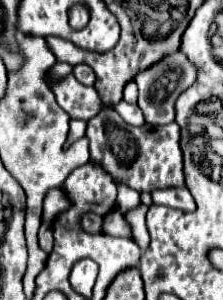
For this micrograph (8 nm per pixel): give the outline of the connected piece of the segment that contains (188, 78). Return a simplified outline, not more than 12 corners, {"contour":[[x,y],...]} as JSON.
{"contour":[[177,49],[135,75],[151,125],[175,121],[173,103],[197,81]]}

